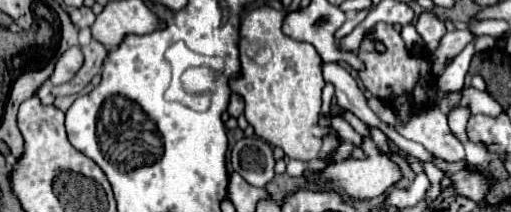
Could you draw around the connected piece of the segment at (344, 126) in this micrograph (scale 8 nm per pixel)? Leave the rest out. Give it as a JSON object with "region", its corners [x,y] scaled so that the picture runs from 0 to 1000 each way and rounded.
{"region":[[[648,547],[648,599],[652,599],[661,632],[677,665],[695,684],[708,670],[708,642],[685,594],[667,547]]]}

